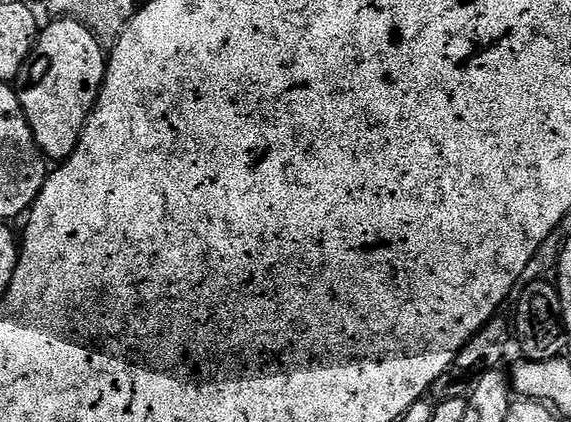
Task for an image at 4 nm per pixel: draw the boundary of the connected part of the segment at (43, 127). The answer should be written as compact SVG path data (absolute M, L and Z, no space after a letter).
M55 18L41 28L38 41L34 45L34 53L30 57L21 75L16 80L18 100L28 117L28 125L36 137L36 145L50 161L64 161L76 149L82 136L86 122L98 102L98 92L102 89L102 81L106 78L107 56L104 48L92 37L92 33L75 19Z

